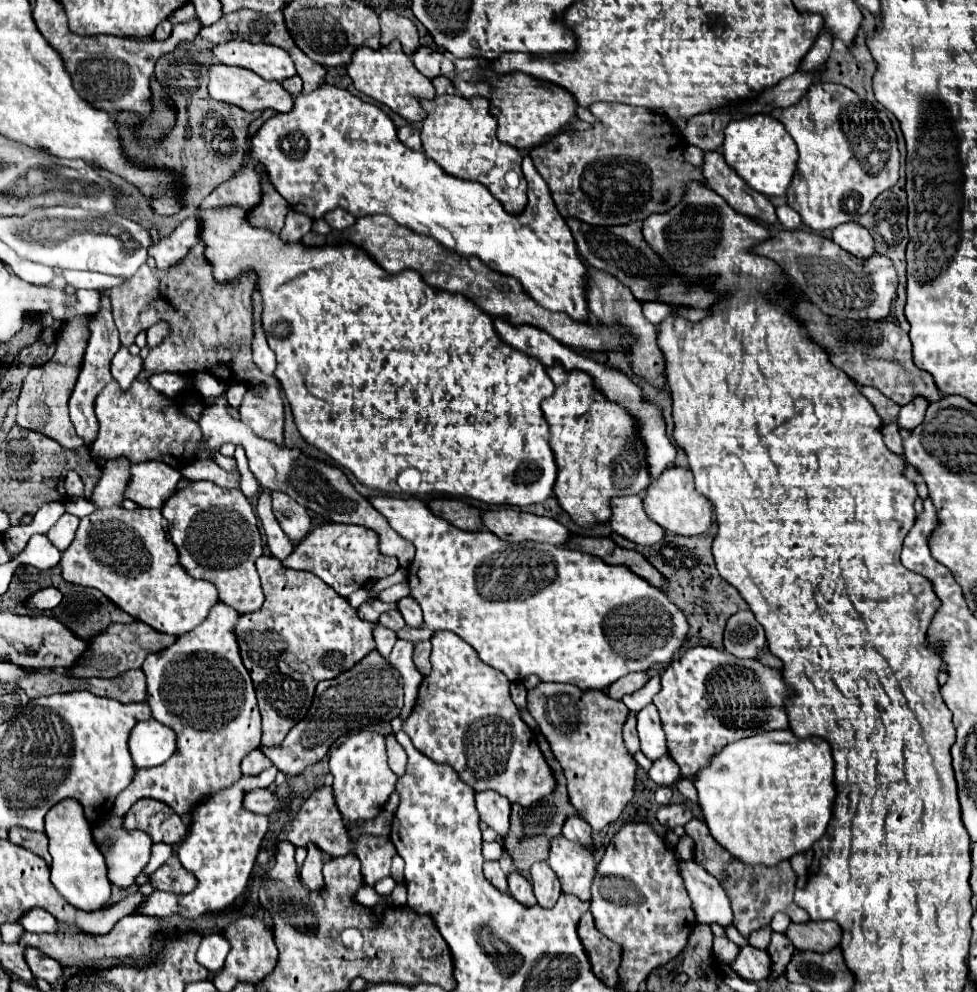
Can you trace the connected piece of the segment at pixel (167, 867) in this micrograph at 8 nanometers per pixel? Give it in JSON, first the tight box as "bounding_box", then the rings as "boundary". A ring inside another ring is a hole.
{"bounding_box":[149,853,198,895],"boundary":[[[174,853],[160,869],[150,876],[149,883],[157,890],[186,895],[196,889],[198,879],[188,869],[184,869],[184,865],[178,861]]]}

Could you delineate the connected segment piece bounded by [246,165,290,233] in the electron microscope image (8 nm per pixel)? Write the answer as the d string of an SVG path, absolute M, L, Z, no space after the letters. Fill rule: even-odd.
M256 165L256 171L260 173L260 181L262 181L262 199L254 209L248 211L246 219L250 221L252 227L262 227L262 229L270 229L272 233L278 233L284 227L284 217L290 205L272 187L264 165Z

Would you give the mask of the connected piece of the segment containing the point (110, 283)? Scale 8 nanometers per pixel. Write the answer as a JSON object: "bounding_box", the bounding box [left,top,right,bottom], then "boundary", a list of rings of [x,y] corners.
{"bounding_box":[64,271,124,289],"boundary":[[[64,271],[64,277],[70,285],[82,285],[86,289],[114,289],[118,285],[124,285],[124,277],[114,277],[114,275],[102,275],[102,273],[92,273],[92,271]]]}

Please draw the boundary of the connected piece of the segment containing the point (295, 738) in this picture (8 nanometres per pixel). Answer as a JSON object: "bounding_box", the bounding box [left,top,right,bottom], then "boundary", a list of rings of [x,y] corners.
{"bounding_box":[262,651,402,777],"boundary":[[[372,651],[364,661],[356,663],[352,669],[340,673],[334,679],[320,681],[316,687],[314,701],[308,715],[290,729],[286,739],[278,747],[262,749],[268,759],[286,775],[294,777],[302,773],[308,765],[320,761],[328,749],[344,735],[362,731],[364,727],[390,723],[402,705],[402,677],[400,673],[378,653]]]}

